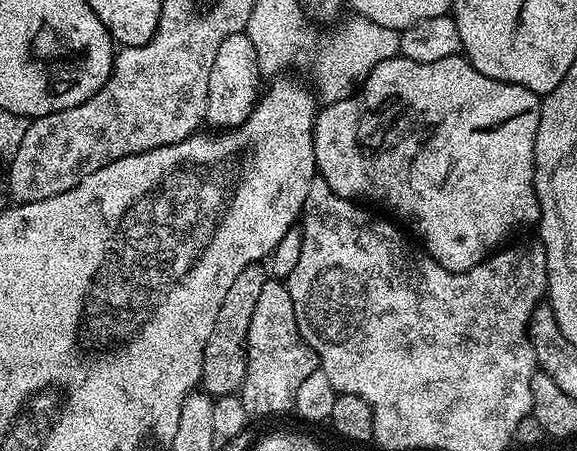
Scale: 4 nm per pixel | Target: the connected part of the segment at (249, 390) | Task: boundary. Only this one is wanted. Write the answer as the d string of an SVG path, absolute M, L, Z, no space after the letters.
M270 277L266 285L262 285L258 302L254 305L254 317L250 320L246 350L246 375L238 394L249 416L291 412L298 388L302 386L302 381L306 381L306 377L310 377L310 373L318 370L318 360L314 349L310 349L298 329L294 301L290 301L287 282Z

